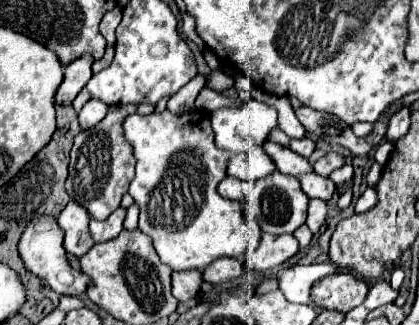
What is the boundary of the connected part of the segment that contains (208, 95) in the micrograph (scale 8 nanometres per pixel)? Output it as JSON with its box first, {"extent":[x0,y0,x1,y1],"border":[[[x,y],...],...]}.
{"extent":[195,86,242,112],"border":[[[206,86],[201,90],[195,100],[195,108],[207,112],[212,112],[221,107],[236,108],[241,105],[242,102],[239,99],[226,97],[222,93],[216,92]]]}

